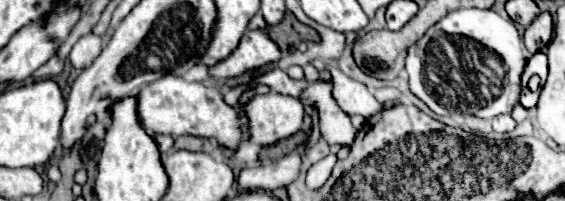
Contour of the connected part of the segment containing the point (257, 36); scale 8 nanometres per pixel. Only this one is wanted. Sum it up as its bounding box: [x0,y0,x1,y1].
[208,30,282,78]

